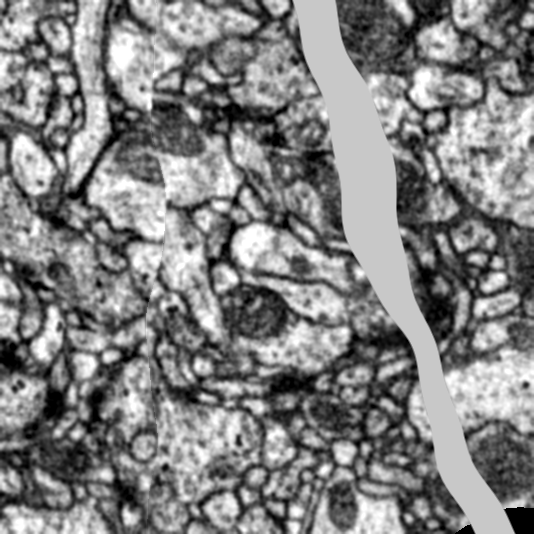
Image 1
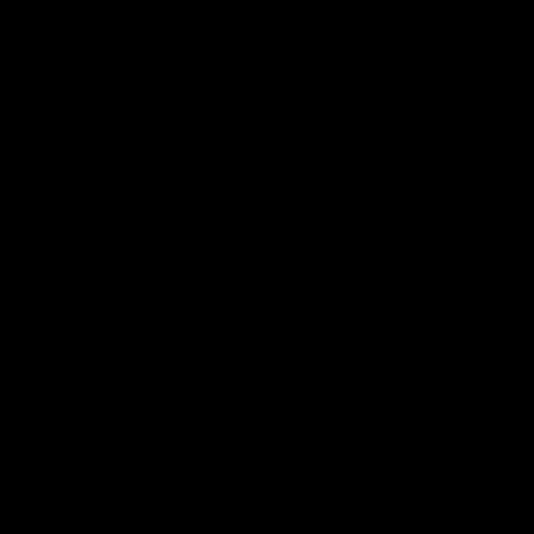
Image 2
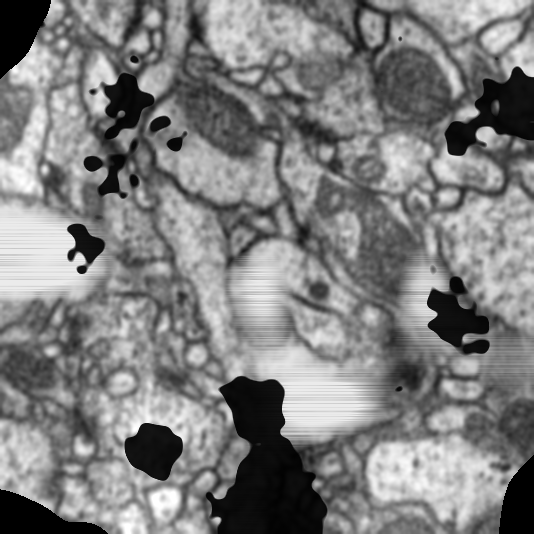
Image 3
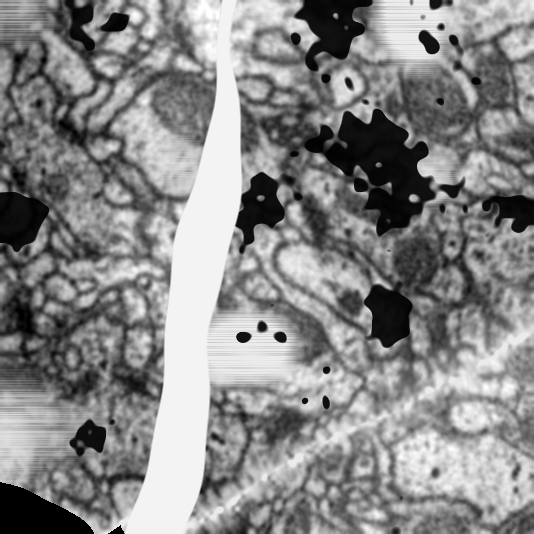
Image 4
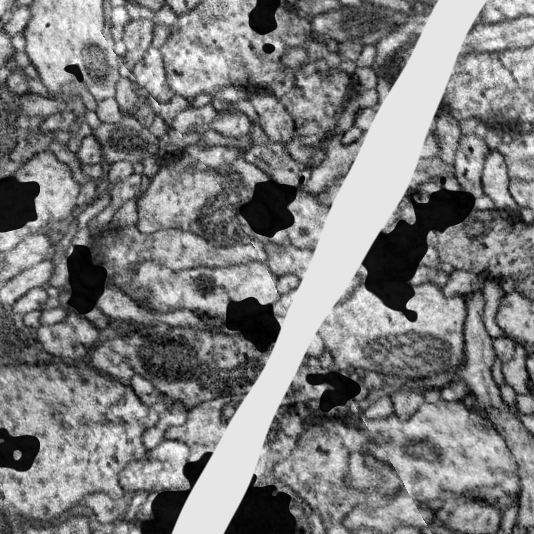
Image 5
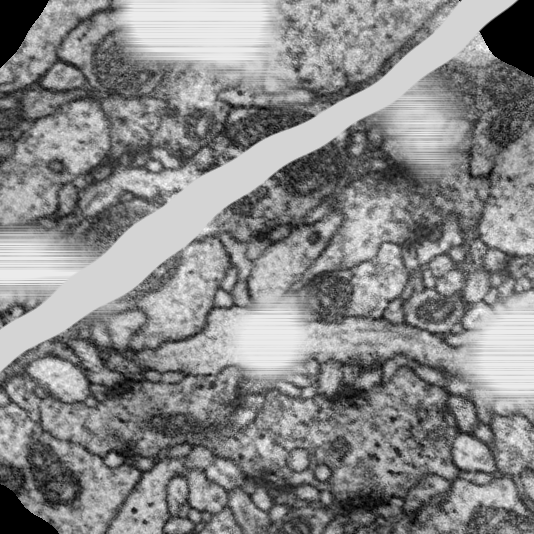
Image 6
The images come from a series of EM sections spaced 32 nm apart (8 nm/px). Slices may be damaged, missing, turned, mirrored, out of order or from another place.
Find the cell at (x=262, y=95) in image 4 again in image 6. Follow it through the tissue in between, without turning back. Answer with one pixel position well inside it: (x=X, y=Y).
(x=69, y=195)

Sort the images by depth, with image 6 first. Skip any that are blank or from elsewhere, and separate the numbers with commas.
6, 3, 1, 5, 4

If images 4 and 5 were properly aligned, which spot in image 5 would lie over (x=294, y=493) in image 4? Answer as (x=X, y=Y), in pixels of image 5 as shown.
(x=118, y=89)

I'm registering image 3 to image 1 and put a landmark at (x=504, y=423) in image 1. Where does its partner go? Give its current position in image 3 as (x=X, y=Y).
(x=427, y=504)

